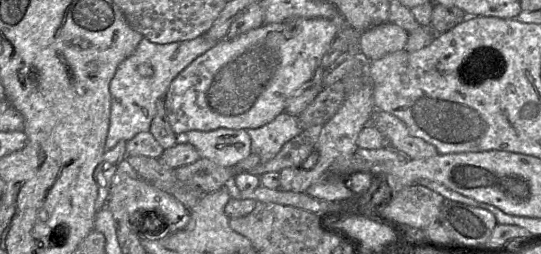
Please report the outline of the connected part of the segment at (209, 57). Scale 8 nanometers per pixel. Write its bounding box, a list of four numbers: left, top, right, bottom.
[163,19,337,136]

